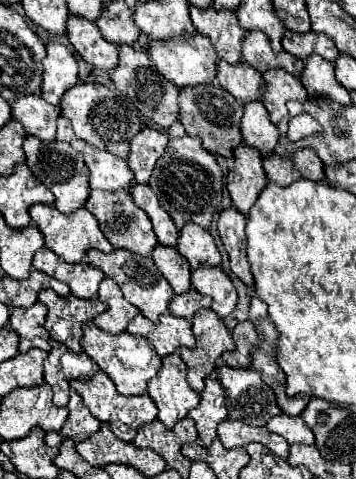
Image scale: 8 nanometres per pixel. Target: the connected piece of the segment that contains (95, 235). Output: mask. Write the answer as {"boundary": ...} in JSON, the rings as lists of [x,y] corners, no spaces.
{"boundary":[[[32,205],[30,207],[30,217],[38,225],[38,229],[42,231],[46,247],[52,249],[66,263],[82,261],[88,249],[100,249],[104,253],[112,253],[114,251],[110,241],[102,235],[96,217],[90,211],[86,211],[86,209],[80,209],[80,211],[74,211],[74,213],[66,215],[66,213],[60,213],[56,207],[50,207],[50,205]]]}

